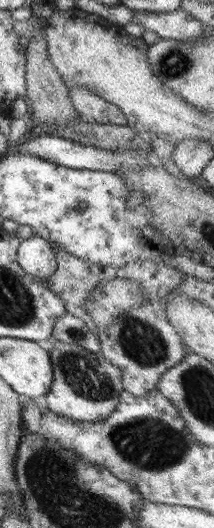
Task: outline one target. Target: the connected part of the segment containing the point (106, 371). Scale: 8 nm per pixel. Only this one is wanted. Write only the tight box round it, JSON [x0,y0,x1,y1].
[45,341,124,422]

